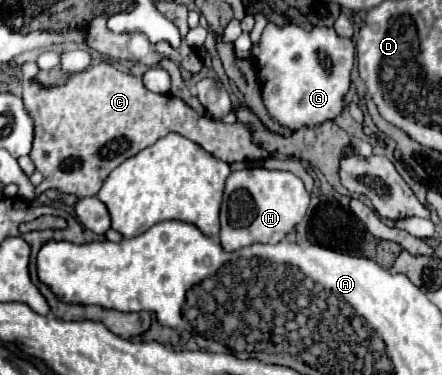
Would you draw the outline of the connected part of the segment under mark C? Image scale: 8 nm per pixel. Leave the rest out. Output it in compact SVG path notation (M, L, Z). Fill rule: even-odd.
M25 62L21 72L23 104L35 126L33 150L29 156L43 174L43 182L37 186L39 194L55 188L63 194L75 194L77 198L95 196L111 170L169 132L187 136L227 164L235 160L253 162L257 158L267 158L267 152L251 142L249 130L241 122L225 124L199 116L183 100L171 94L153 94L143 86L141 78L121 72L107 62L69 76L67 84L59 88L41 88L33 80L37 74L35 62Z

